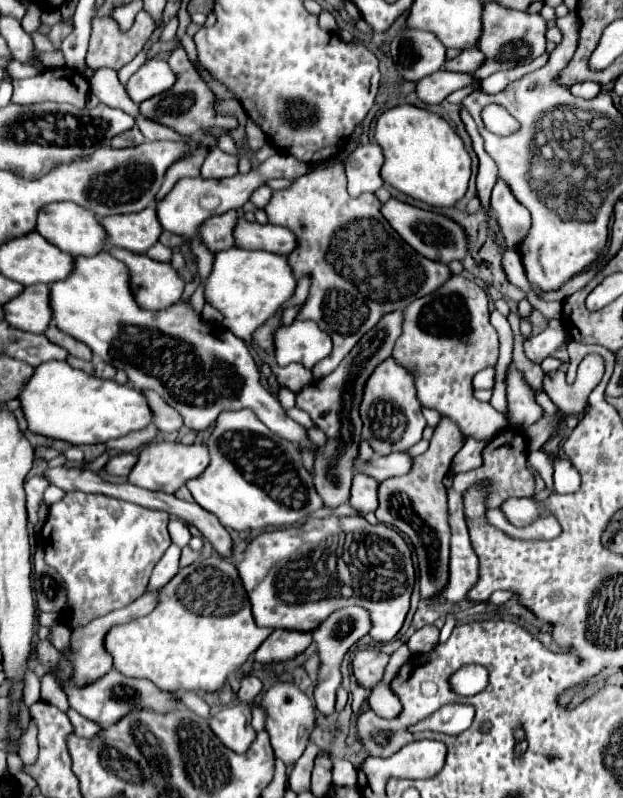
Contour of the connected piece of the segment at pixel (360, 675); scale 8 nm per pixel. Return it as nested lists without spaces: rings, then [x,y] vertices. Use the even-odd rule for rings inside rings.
[[[378,648],[362,650],[352,660],[352,674],[356,676],[360,686],[374,690],[384,680],[382,676],[386,672],[388,660],[390,660],[390,656],[382,654]]]

